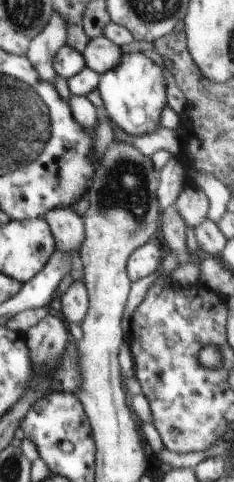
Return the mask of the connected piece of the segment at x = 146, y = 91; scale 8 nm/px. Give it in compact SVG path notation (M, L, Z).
M125 53L118 67L100 76L98 91L104 102L104 112L114 125L118 125L128 137L142 137L156 133L161 126L161 115L166 107L166 77L162 69L152 61L148 53Z

